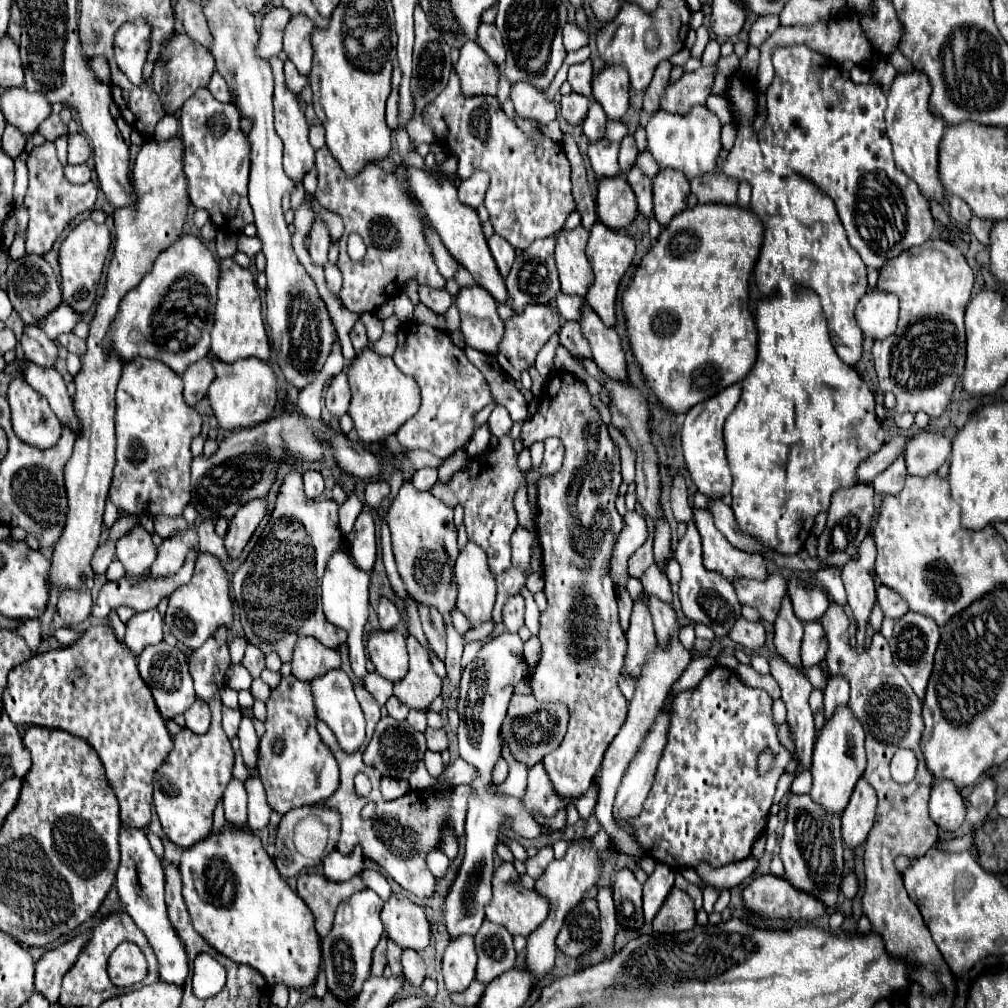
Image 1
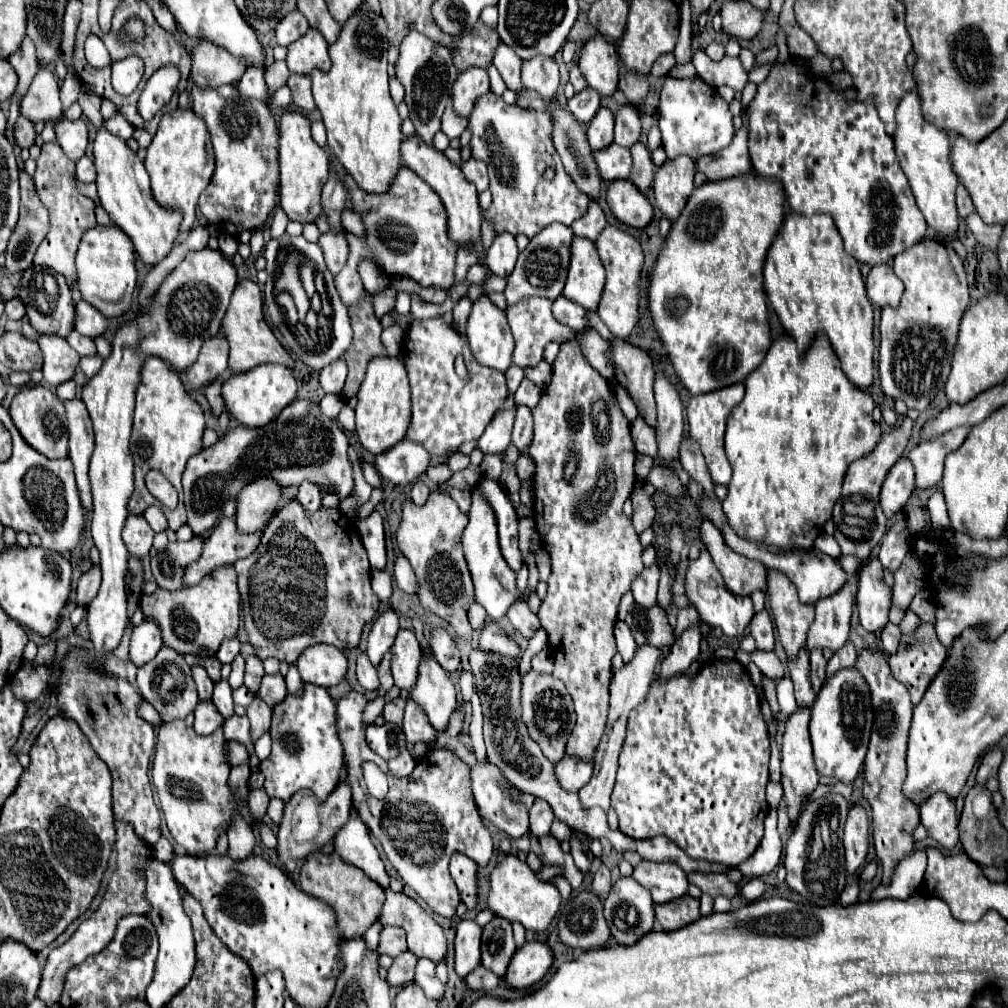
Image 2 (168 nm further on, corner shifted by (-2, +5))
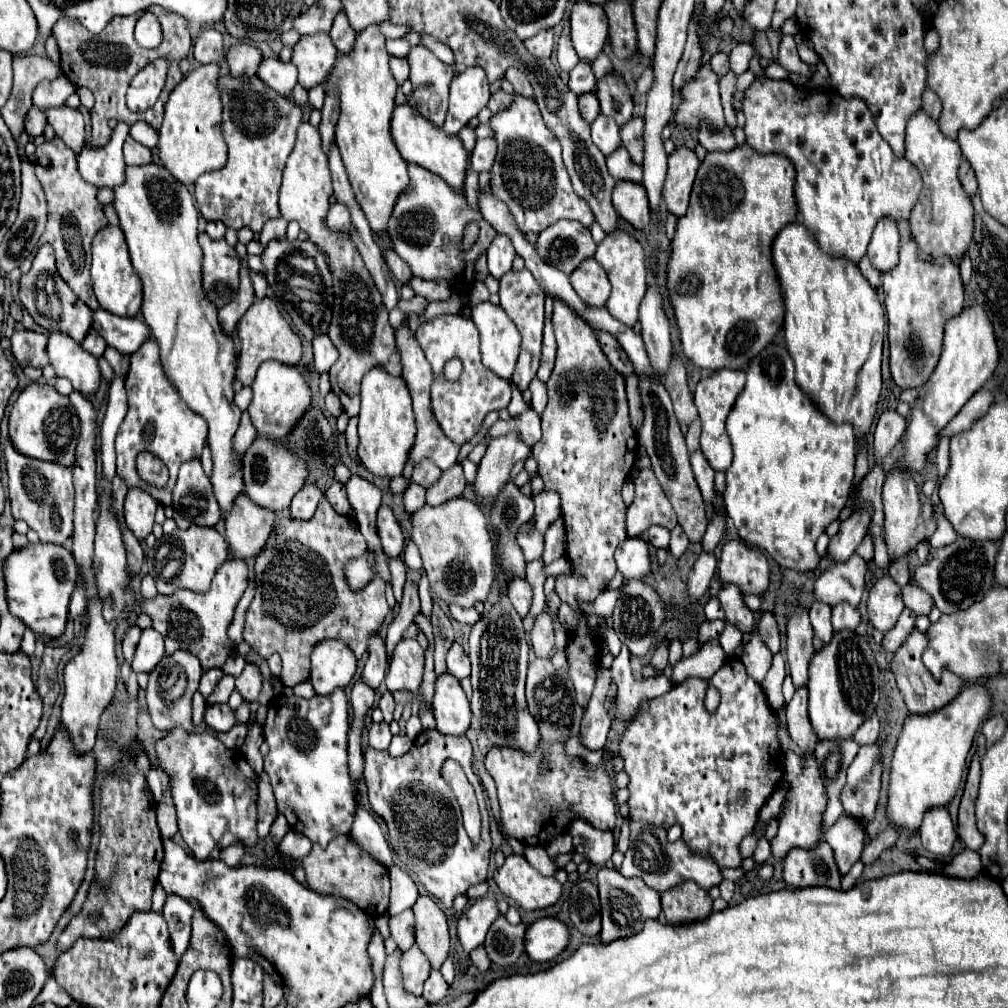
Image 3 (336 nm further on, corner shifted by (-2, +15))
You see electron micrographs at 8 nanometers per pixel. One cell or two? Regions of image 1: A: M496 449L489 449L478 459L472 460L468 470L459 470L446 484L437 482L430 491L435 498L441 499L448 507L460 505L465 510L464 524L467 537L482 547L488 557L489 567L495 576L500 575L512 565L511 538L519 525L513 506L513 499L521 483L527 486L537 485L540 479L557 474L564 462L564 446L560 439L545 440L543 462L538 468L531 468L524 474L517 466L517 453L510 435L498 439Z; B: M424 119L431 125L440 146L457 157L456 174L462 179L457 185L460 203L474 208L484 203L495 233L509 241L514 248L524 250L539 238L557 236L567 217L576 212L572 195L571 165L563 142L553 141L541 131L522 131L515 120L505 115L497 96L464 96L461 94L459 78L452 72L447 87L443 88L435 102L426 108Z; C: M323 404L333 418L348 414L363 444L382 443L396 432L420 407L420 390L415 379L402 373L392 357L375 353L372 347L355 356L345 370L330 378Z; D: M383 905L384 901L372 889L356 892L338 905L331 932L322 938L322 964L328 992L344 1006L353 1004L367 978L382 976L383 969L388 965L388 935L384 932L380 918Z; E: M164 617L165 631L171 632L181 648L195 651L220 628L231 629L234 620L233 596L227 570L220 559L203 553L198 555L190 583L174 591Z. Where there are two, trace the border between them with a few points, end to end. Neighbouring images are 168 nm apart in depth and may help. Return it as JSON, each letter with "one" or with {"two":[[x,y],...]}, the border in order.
{"A":"one","B":{"two":[[462,180],[477,169],[483,170],[489,179],[483,198],[484,202]]},"C":{"two":[[345,369],[351,394],[347,413]]},"D":{"two":[[383,931],[372,951],[370,969],[372,975]]},"E":"one"}

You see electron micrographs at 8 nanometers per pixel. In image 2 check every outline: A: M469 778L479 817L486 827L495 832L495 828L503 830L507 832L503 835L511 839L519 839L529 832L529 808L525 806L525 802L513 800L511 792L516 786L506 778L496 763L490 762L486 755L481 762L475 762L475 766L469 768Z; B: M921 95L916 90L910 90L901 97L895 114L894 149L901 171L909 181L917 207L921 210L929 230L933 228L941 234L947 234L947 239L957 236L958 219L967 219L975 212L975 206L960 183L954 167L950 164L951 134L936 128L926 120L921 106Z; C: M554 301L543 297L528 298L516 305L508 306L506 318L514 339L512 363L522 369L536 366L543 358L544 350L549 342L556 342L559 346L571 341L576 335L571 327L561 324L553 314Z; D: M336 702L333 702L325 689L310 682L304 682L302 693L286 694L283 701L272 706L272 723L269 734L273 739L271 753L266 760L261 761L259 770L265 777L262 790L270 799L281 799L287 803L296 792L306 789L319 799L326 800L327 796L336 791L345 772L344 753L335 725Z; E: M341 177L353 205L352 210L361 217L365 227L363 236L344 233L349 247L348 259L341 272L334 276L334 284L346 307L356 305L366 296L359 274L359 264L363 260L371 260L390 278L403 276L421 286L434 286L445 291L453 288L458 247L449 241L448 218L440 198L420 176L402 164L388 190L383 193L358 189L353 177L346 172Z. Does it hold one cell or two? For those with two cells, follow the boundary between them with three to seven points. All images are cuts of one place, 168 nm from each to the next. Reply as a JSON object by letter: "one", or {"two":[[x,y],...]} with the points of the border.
{"A":"one","B":{"two":[[960,183],[955,189],[955,206],[959,217]]},"C":"one","D":"one","E":"one"}

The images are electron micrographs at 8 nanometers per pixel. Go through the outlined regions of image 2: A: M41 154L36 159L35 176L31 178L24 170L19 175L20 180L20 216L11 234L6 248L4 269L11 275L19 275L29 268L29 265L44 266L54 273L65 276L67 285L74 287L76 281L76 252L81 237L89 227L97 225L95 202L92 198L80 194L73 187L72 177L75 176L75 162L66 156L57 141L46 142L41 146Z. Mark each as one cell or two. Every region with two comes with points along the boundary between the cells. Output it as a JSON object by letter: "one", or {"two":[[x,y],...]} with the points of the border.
{"A":{"two":[[33,178],[36,196],[48,213],[48,228],[44,238],[34,251],[32,264]]}}

